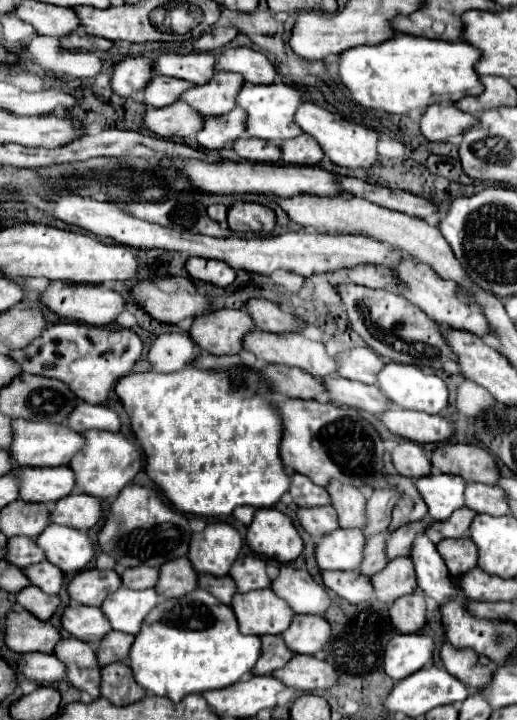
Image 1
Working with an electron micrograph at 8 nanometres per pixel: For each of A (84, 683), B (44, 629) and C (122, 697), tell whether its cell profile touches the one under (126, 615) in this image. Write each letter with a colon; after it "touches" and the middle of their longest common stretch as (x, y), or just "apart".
A: apart
B: apart
C: apart

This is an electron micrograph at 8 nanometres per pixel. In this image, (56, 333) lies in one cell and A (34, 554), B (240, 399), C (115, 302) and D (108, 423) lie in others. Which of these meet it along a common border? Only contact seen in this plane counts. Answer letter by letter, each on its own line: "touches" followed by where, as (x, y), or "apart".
A: apart
B: touches (123, 377)
C: touches (90, 324)
D: touches (90, 403)

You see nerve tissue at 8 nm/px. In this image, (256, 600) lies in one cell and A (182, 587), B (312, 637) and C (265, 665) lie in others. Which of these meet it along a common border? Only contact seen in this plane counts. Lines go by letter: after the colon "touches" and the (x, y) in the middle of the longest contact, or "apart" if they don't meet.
A: apart
B: touches (289, 625)
C: touches (270, 634)

